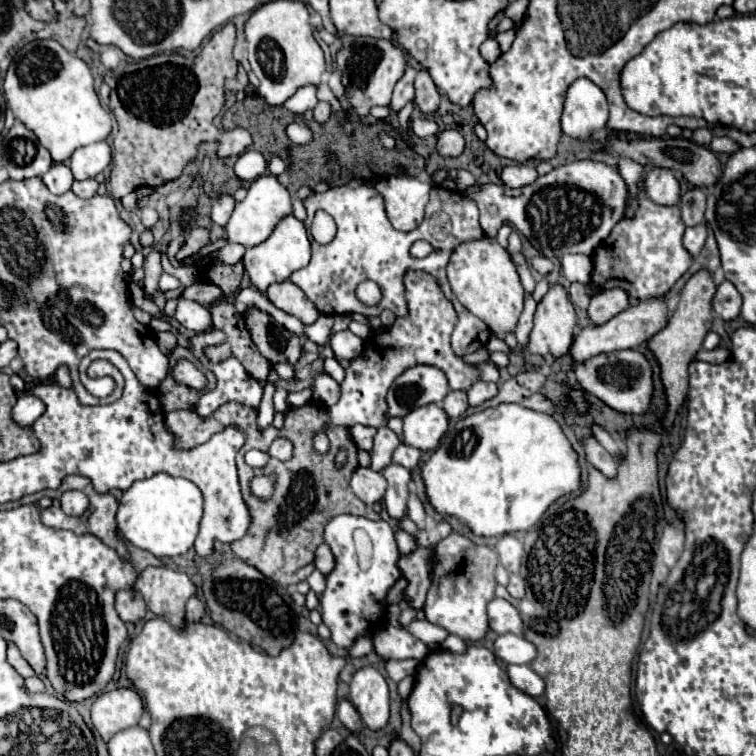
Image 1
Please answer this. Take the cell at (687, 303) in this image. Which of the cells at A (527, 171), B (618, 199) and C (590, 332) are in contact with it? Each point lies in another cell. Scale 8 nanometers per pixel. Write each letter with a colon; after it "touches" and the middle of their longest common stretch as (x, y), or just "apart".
A: apart
B: apart
C: touches (662, 328)

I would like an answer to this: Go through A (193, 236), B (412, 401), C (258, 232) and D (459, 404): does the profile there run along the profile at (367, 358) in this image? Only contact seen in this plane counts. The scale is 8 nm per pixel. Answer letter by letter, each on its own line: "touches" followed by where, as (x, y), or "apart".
A: apart
B: touches (407, 369)
C: apart
D: touches (458, 390)

